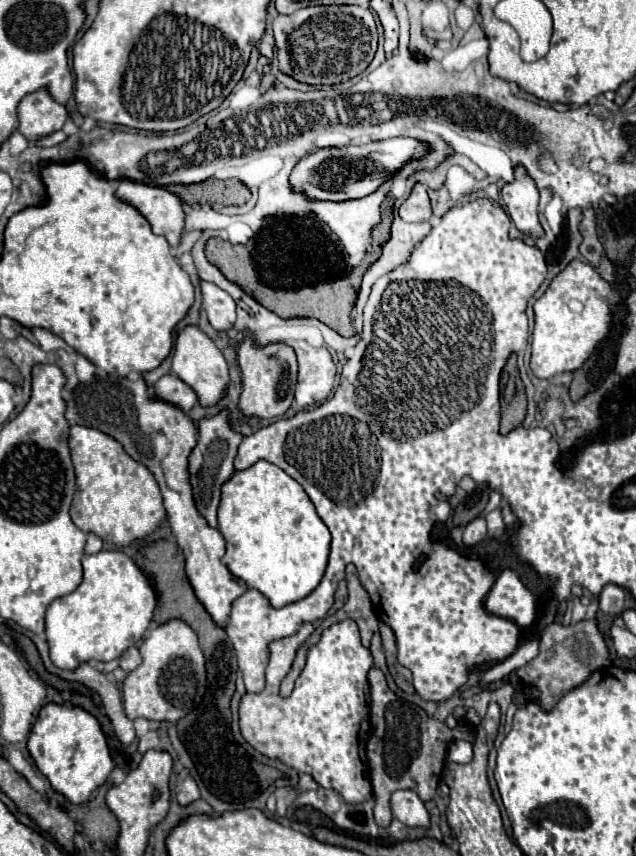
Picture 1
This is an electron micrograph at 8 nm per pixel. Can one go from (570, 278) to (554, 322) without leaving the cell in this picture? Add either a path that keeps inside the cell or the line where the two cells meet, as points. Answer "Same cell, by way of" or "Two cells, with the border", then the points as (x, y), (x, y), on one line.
Same cell, by way of (549, 304)

